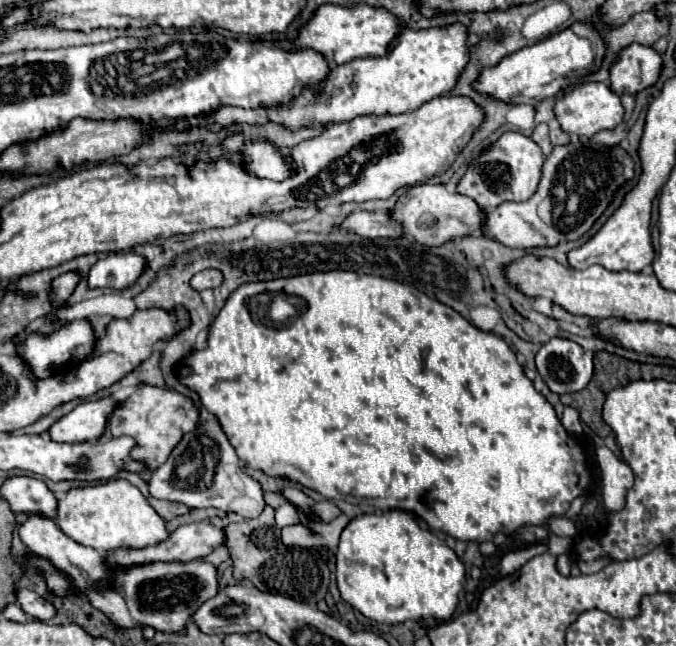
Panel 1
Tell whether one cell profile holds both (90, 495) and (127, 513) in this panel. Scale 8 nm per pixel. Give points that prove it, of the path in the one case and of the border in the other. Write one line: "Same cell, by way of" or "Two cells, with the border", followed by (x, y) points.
Same cell, by way of (105, 506)

